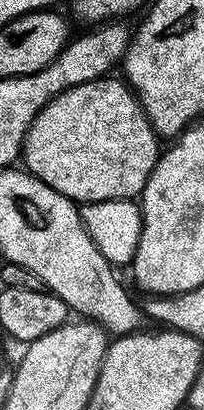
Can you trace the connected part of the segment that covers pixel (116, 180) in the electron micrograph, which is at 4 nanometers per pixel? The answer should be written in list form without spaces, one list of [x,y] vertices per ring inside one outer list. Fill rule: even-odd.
[[[104,76],[97,82],[86,82],[85,84],[77,84],[77,88],[69,88],[65,92],[58,94],[49,104],[45,104],[45,108],[41,108],[41,112],[33,120],[33,124],[29,128],[29,132],[23,141],[23,152],[21,155],[22,165],[25,170],[35,178],[40,178],[51,189],[71,199],[76,204],[84,202],[100,202],[101,200],[113,200],[114,198],[130,198],[138,199],[142,195],[145,184],[149,180],[149,176],[153,172],[156,162],[159,161],[161,153],[160,139],[155,133],[155,129],[151,127],[151,122],[147,118],[147,114],[143,111],[143,106],[139,99],[135,97],[135,91],[131,89],[126,81],[118,82],[115,76]]]

